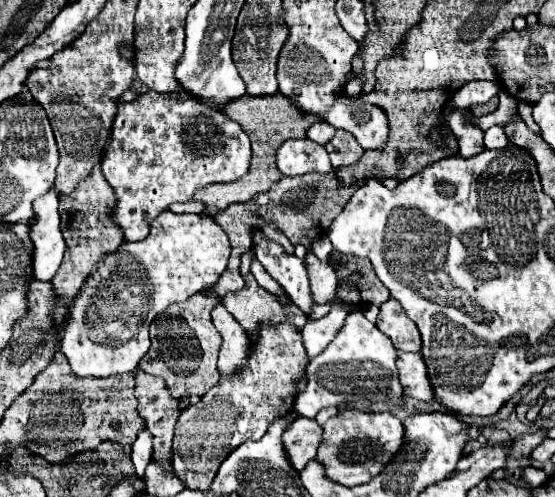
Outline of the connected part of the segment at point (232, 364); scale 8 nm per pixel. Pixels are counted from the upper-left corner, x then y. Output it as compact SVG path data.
M223 304L215 306L213 324L223 338L221 352L219 352L219 372L227 376L235 374L245 364L249 352L249 336L237 321L229 316Z

